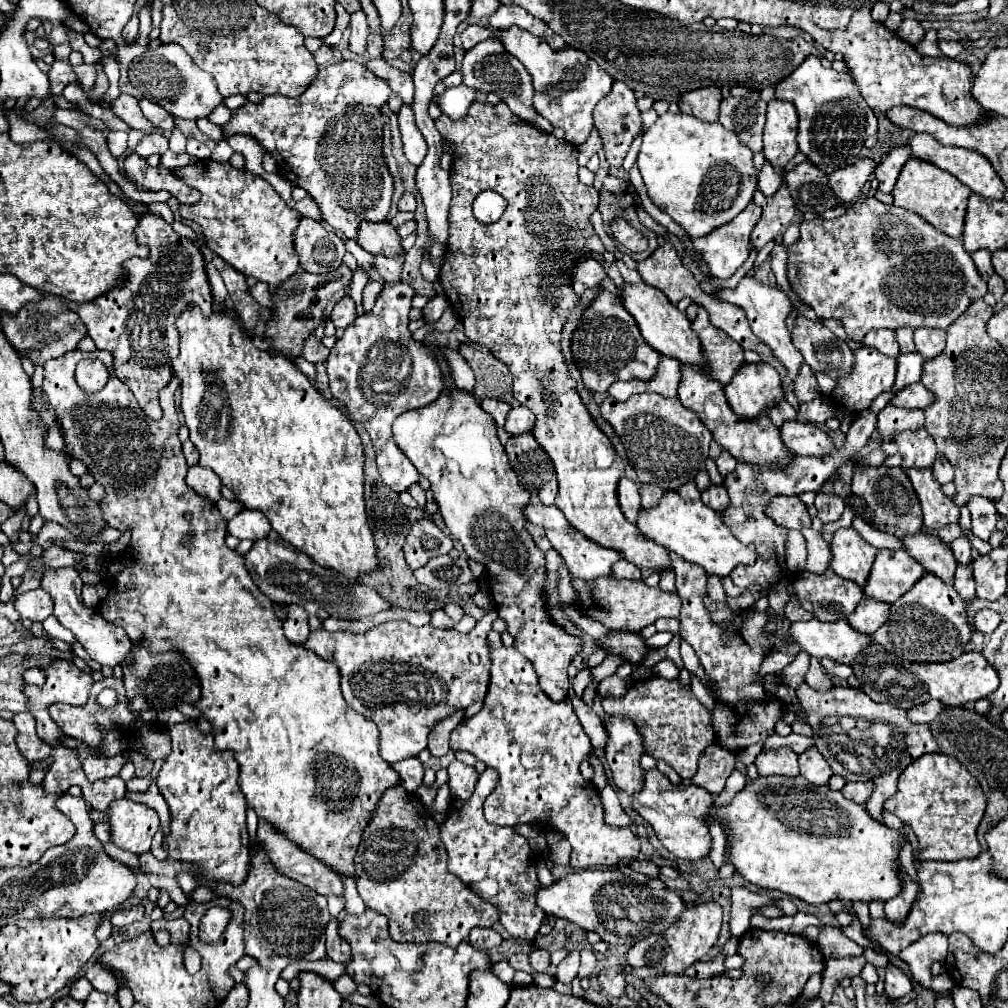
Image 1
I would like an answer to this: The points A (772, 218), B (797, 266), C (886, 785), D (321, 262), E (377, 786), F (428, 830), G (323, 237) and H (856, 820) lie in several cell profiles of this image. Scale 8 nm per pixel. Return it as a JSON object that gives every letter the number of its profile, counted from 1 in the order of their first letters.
{"A":1,"B":2,"C":3,"D":4,"E":5,"F":6,"G":4,"H":7}

